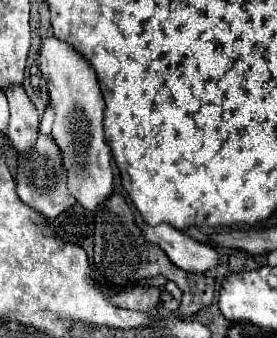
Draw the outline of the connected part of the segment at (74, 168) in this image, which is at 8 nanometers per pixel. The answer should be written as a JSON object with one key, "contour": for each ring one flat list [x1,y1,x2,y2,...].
{"contour":[[46,37,40,47,40,75,46,79,50,107,54,109,52,137,62,153,62,165,68,171,68,191,88,211,98,211,112,193,110,147,104,143,102,115,104,99,94,69,68,43]]}

